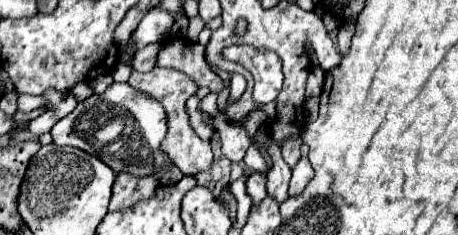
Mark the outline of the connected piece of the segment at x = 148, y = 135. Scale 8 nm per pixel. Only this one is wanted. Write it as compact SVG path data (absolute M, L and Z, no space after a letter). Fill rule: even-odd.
M115 82L107 86L103 94L93 94L79 102L69 116L51 128L51 136L59 146L75 146L87 154L93 154L115 174L125 172L131 176L159 176L159 172L169 166L169 156L161 150L161 142L167 134L165 120L165 110L155 98L131 88L127 82ZM117 118L121 118L121 134L117 134L117 130L109 132L109 124Z

